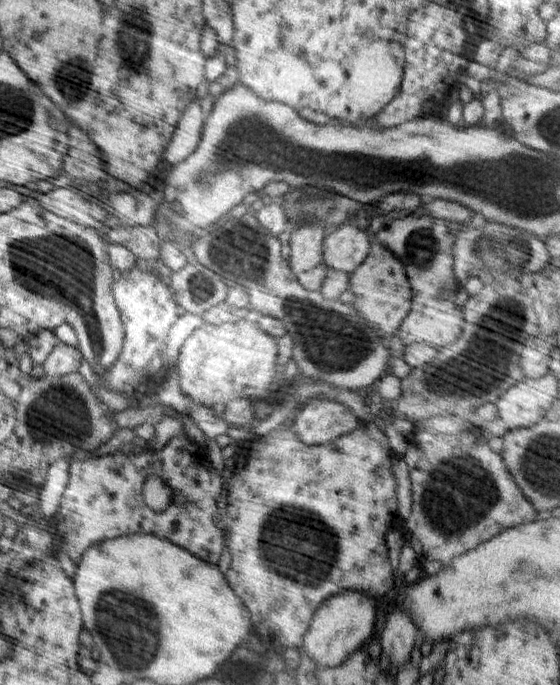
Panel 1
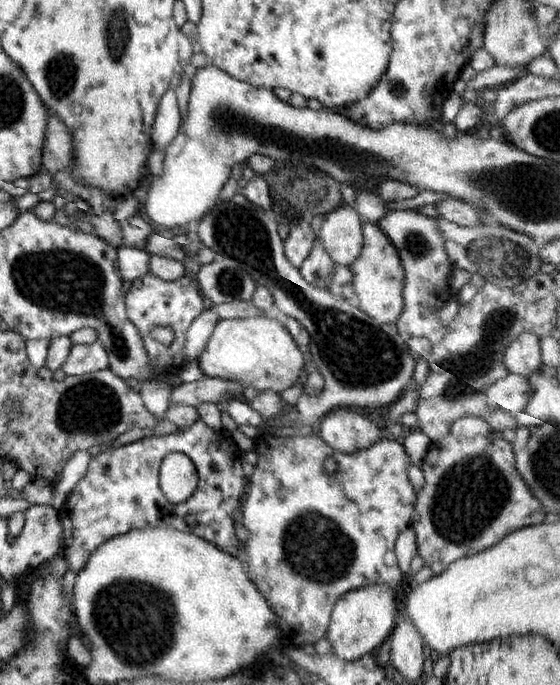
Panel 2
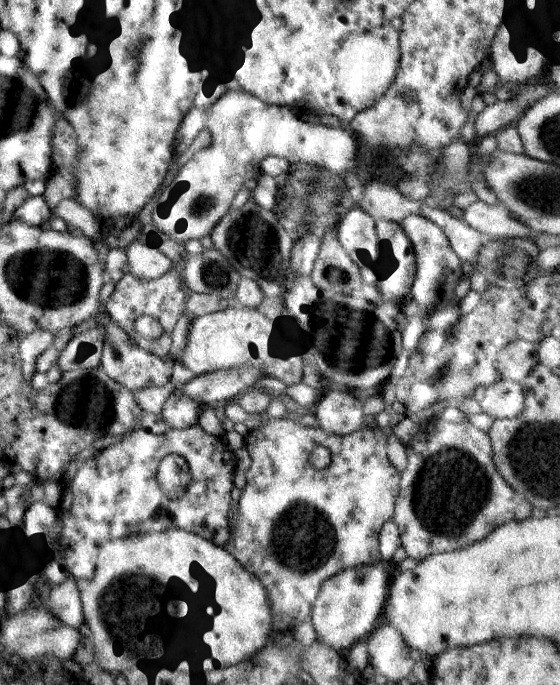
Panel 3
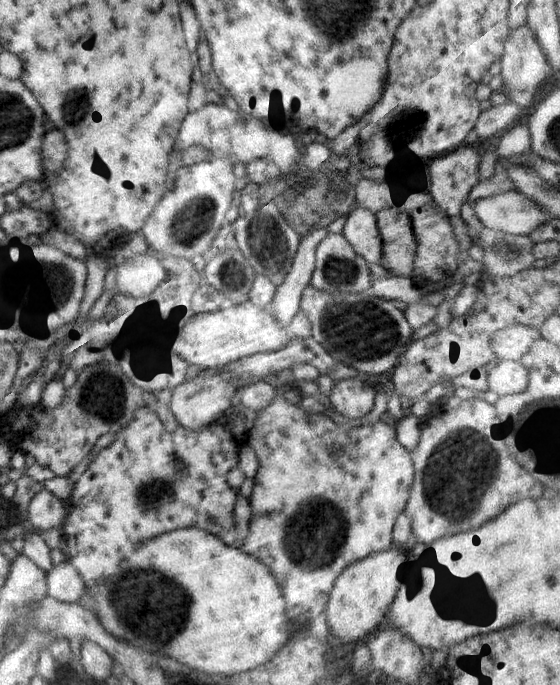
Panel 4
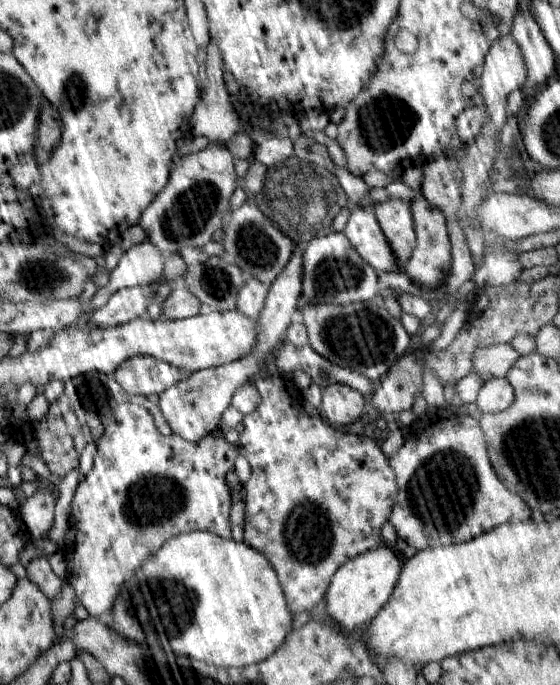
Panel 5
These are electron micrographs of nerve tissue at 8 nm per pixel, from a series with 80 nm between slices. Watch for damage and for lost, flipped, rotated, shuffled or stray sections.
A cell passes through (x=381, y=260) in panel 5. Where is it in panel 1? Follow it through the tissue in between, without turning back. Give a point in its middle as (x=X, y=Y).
(x=346, y=248)

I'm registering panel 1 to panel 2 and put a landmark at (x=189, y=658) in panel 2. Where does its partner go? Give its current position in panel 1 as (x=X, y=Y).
(x=180, y=657)

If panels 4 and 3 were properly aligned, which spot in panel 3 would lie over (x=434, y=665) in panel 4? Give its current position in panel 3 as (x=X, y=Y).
(x=425, y=674)

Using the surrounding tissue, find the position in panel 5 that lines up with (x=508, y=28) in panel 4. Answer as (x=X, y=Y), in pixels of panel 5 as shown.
(x=496, y=27)

